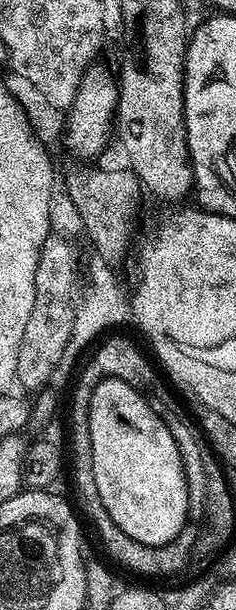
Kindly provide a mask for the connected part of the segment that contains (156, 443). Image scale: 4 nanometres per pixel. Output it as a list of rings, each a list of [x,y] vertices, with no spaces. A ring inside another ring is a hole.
[[[106,379],[96,385],[90,398],[90,427],[92,472],[108,517],[132,541],[140,541],[140,545],[164,546],[173,541],[187,526],[186,515],[191,514],[191,509],[184,465],[166,421],[151,409],[141,390],[122,380]]]

